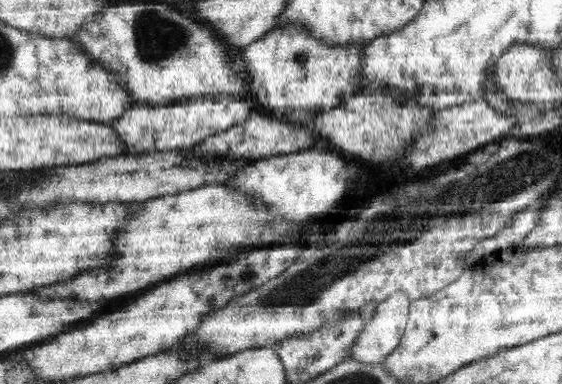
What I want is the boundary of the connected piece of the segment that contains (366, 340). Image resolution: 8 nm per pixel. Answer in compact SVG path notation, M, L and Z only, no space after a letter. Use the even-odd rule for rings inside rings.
M395 293L379 303L375 316L366 321L352 346L352 359L367 364L384 363L401 342L411 303L407 293Z

